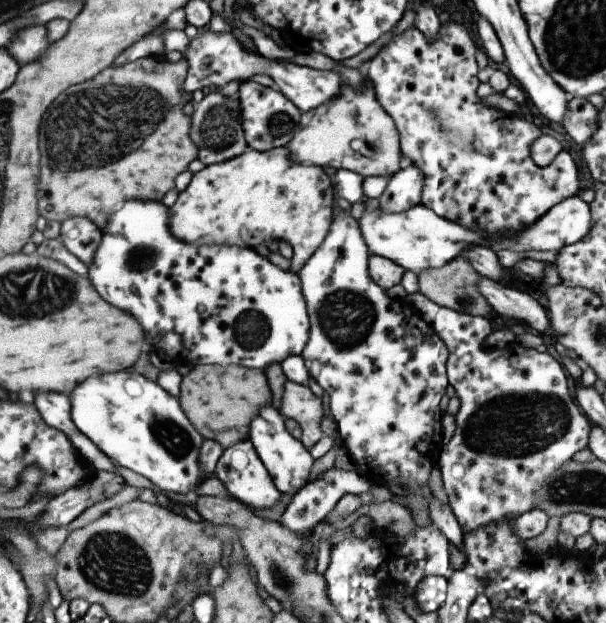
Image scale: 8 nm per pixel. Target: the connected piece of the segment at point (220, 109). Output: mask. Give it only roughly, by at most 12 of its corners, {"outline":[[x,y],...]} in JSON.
{"outline":[[206,91],[190,137],[206,166],[248,150],[237,96]]}

